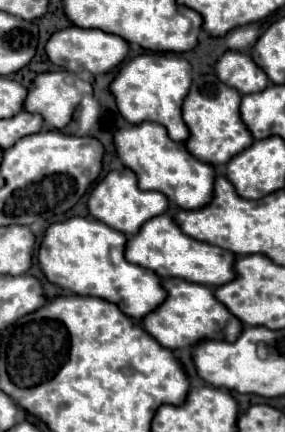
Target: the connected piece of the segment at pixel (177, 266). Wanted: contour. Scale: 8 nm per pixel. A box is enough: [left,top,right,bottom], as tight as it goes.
[126,213,236,287]

